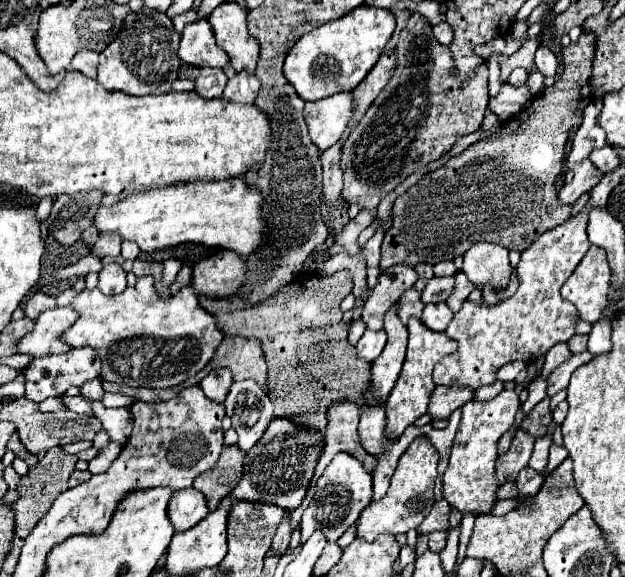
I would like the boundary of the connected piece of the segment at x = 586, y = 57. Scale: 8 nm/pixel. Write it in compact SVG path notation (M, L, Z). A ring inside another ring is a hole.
M583 33L577 43L571 43L563 49L563 71L559 79L547 87L539 97L531 101L531 105L519 115L513 117L503 135L493 135L489 139L477 141L469 149L465 149L459 157L449 159L437 171L425 175L415 187L397 197L393 205L393 225L385 233L381 247L381 269L389 269L393 265L411 265L427 263L435 265L439 261L453 261L461 257L471 245L479 241L489 241L503 245L507 249L523 251L539 233L547 229L555 229L571 217L571 205L563 205L557 197L557 177L565 165L565 143L569 139L569 131L577 129L583 119L583 109L591 103L591 65L595 53L595 35Z

